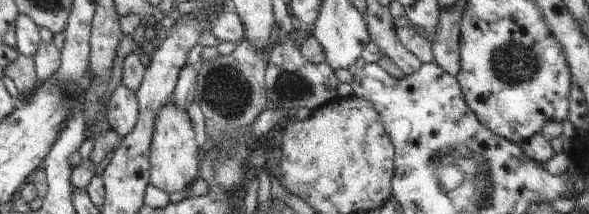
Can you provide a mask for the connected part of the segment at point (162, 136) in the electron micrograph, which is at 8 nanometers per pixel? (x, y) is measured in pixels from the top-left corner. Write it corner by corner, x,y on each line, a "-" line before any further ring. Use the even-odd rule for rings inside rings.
166,103
157,112
151,149
149,156
150,178
149,184
167,192
169,195
178,191
186,191
193,182
201,176
198,152
201,147
194,139
192,122
186,111
180,110
174,103

